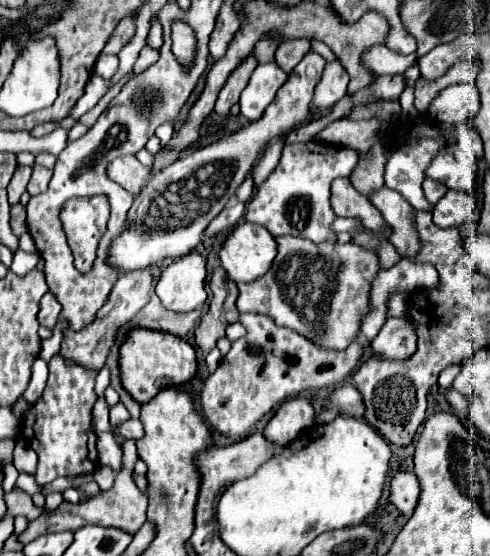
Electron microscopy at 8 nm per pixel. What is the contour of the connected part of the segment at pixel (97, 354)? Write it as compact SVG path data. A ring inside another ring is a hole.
M150 267L146 269L136 269L134 273L124 273L118 277L118 283L114 285L106 305L98 311L96 315L96 321L94 325L88 325L86 329L82 331L70 331L70 329L64 329L64 337L62 337L62 355L66 359L72 359L76 361L78 365L86 365L90 369L102 369L106 357L108 357L108 351L114 347L116 343L116 335L118 335L118 329L124 327L132 317L136 317L136 313L150 301L150 295L154 293L154 285L156 285L156 279L150 271Z

